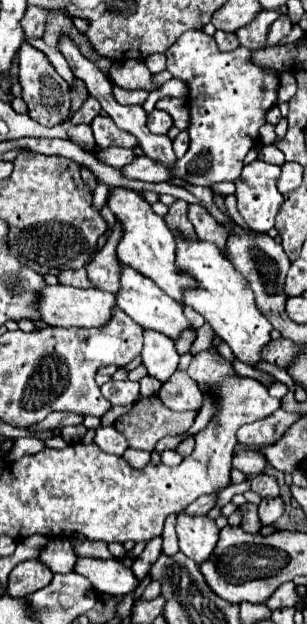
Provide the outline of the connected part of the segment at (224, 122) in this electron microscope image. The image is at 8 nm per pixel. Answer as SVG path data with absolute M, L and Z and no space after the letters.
M187 31L183 33L169 49L167 49L167 71L175 77L181 79L187 87L189 87L189 127L187 133L191 137L189 149L185 153L183 159L177 159L175 167L167 167L162 163L154 162L145 155L137 155L131 163L127 163L121 169L121 175L127 179L139 179L139 181L159 183L165 182L169 177L179 177L187 183L195 183L195 185L213 185L217 181L235 181L241 175L243 169L243 159L245 155L257 145L259 141L259 127L263 127L267 123L265 115L271 107L277 105L279 101L279 87L281 87L281 79L279 73L275 71L267 71L265 67L253 63L251 55L253 51L239 45L235 51L219 51L215 39L211 35L207 35L205 31Z

